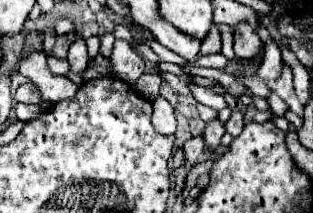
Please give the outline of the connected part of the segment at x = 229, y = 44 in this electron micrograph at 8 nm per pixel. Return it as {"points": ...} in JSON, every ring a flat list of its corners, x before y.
{"points":[[219,25,219,29,221,29,221,33,223,33,223,55,229,59,229,61,235,61,239,59,237,55,235,55,235,51,233,51,233,35,231,35,231,29,227,27,227,25]]}

